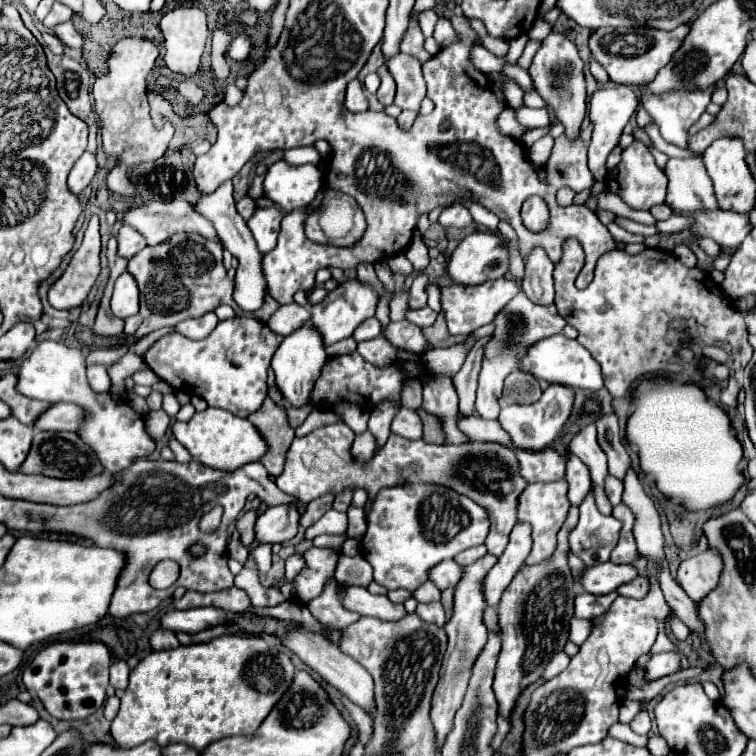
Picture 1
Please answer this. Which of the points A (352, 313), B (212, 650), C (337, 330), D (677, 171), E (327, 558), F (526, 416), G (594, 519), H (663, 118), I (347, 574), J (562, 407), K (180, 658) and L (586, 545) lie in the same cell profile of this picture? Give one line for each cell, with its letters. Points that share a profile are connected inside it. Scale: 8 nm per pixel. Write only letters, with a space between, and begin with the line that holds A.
A C
B K
D
E
F J
G L
H
I

